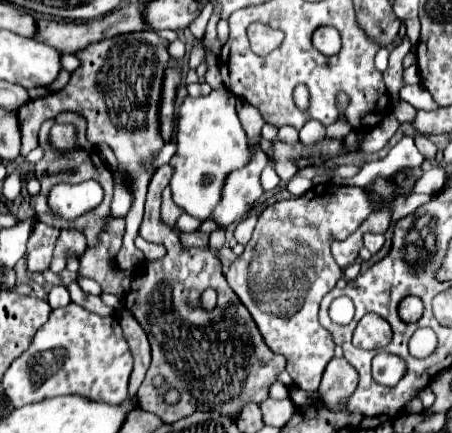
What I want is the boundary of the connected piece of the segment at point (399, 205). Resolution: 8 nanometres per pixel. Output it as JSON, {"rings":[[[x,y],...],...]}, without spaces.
{"rings":[[[411,194],[411,196],[399,196],[395,198],[391,204],[391,218],[393,222],[397,222],[401,216],[411,214],[411,210],[415,210],[417,206],[423,206],[425,202],[429,202],[429,194]]]}

